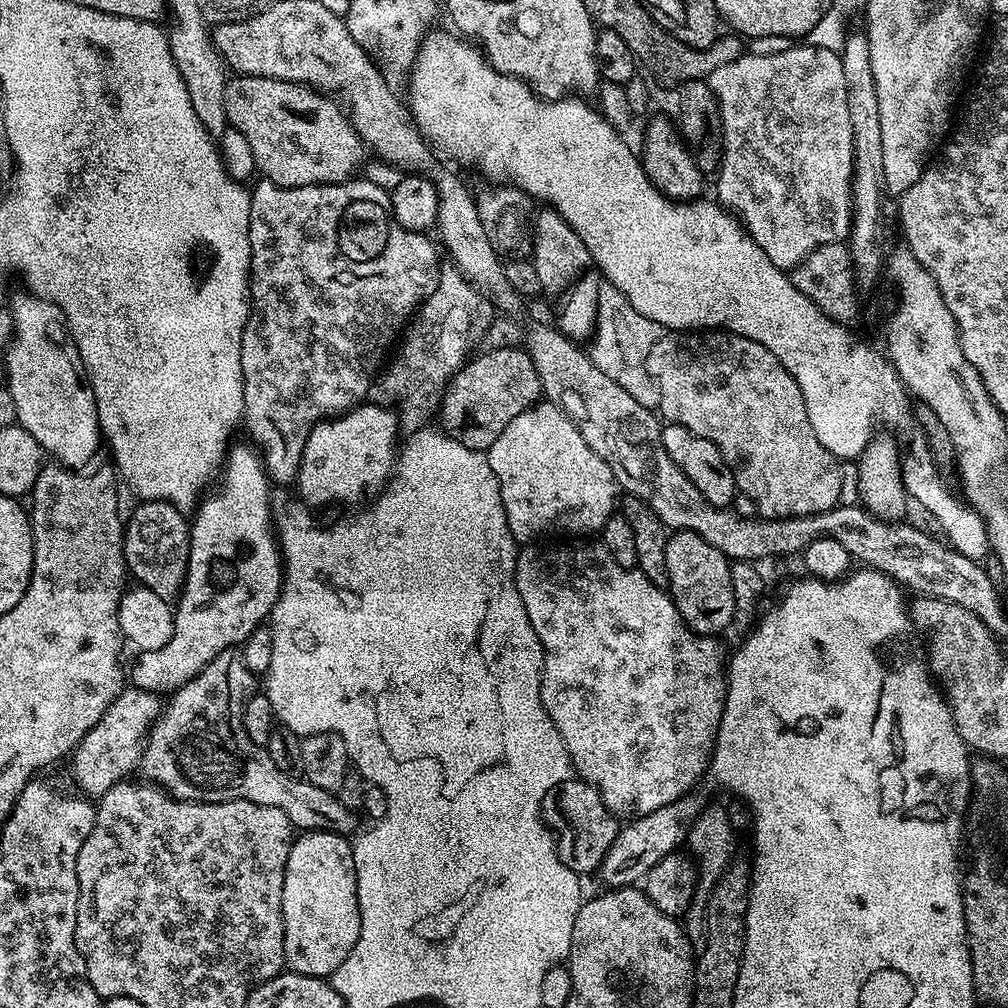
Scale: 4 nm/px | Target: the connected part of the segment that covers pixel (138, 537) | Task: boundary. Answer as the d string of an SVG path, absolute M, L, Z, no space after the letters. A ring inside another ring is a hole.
M146 500L137 503L132 517L127 517L124 530L124 563L137 585L154 590L158 598L175 601L184 587L188 569L190 520L185 513L165 500Z

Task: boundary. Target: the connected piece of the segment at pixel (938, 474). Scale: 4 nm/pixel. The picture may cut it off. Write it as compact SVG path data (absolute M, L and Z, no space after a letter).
M916 434L916 437L909 442L908 448L906 444L906 451L902 456L902 467L904 470L904 489L915 503L917 500L940 523L941 530L945 532L943 535L946 537L947 543L966 558L983 561L984 555L989 555L990 552L987 519L967 499L961 498L959 495L956 497L952 493L952 488L943 480L945 477L939 466L935 464L923 435Z

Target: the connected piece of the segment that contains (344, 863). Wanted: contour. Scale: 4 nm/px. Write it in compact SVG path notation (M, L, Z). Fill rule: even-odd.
M304 830L293 839L282 886L284 962L303 976L331 977L360 937L352 844L339 832Z

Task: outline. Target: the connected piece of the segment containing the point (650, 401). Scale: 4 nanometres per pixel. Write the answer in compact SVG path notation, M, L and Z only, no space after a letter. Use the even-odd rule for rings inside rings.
M607 282L601 283L598 290L596 330L590 340L590 355L594 366L598 366L606 378L614 378L614 382L618 382L618 386L622 386L630 398L635 398L642 402L642 406L653 410L660 407L660 391L648 372L648 355L661 335L660 324L638 314L622 290Z

